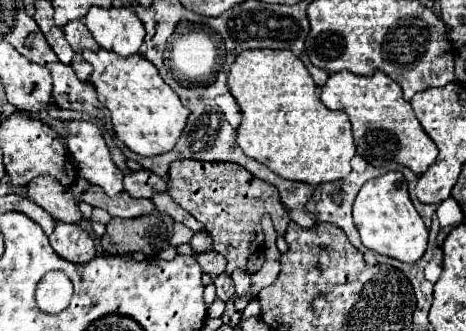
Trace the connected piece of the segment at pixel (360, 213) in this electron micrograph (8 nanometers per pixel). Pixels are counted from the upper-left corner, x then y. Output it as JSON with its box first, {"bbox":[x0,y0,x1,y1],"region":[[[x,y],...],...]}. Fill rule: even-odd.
{"bbox":[353,171,427,263],"region":[[[399,171],[385,173],[361,187],[353,203],[353,221],[361,235],[361,243],[379,255],[393,257],[403,263],[415,263],[427,249],[427,227],[413,207],[405,177]]]}

